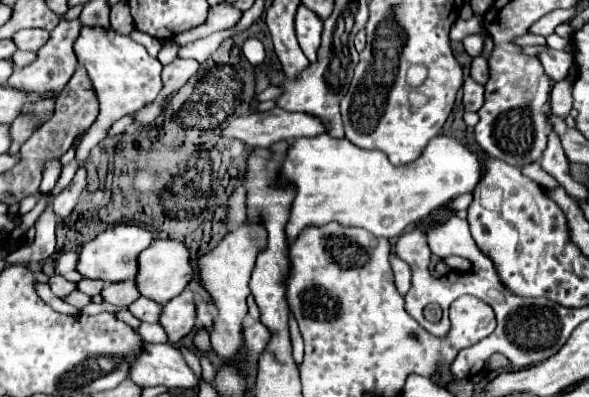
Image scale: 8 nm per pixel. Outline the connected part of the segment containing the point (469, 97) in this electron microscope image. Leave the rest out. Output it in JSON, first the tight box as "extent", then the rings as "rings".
{"extent":[463,79,483,111],"rings":[[[465,79],[465,85],[463,85],[463,105],[465,105],[465,111],[479,111],[483,107],[483,85],[475,83],[473,79]]]}

